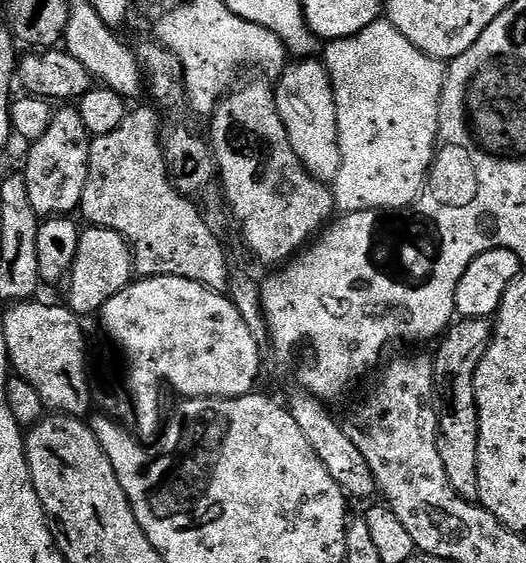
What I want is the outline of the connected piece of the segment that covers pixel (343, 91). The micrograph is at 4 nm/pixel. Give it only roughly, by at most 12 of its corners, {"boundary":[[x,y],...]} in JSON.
{"boundary":[[386,18],[322,52],[336,209],[412,207],[447,81]]}

